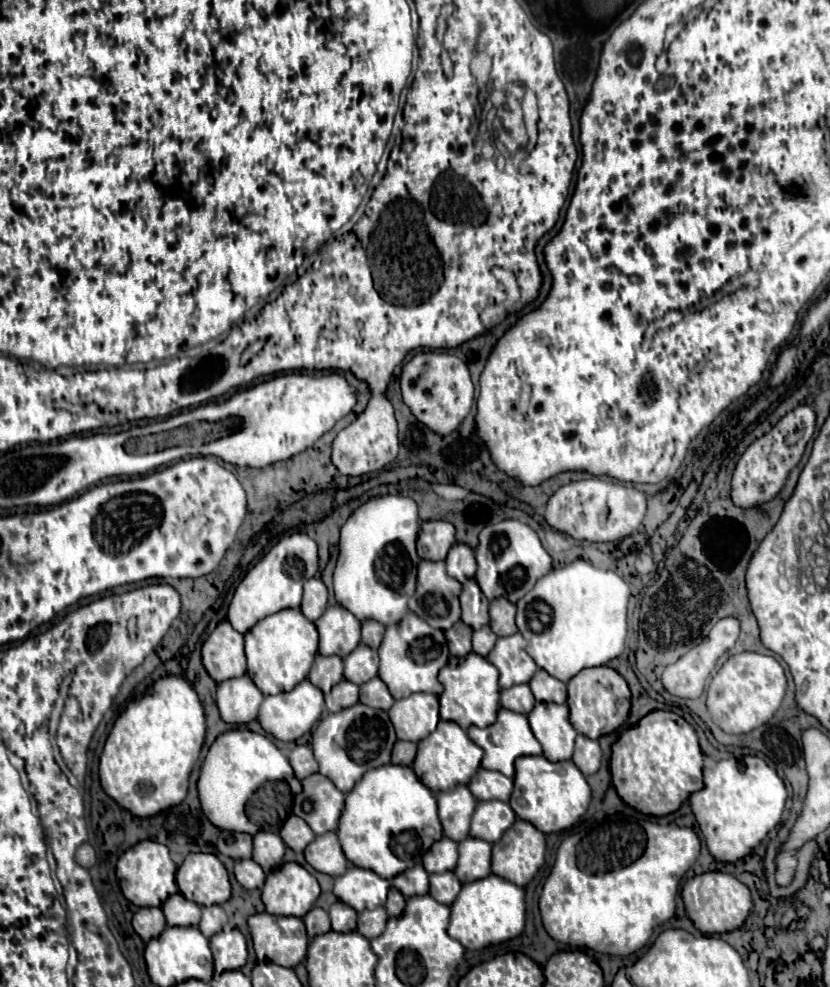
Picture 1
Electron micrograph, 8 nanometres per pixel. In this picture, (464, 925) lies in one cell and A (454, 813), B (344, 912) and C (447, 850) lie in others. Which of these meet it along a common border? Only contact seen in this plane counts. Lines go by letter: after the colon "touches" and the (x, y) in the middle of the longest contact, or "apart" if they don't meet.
A: apart
B: apart
C: apart

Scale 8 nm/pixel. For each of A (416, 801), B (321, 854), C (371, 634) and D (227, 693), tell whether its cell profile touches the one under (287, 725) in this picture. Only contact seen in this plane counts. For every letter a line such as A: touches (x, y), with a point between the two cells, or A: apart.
A: apart
B: apart
C: apart
D: touches (259, 707)

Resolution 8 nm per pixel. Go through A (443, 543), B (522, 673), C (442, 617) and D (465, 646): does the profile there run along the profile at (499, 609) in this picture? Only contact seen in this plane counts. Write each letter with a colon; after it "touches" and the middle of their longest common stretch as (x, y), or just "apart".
A: apart
B: touches (508, 635)
C: apart
D: apart

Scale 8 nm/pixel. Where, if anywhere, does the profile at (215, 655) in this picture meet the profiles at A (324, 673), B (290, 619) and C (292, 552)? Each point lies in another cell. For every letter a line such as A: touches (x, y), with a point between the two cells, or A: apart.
A: apart
B: touches (245, 653)
C: touches (233, 627)

